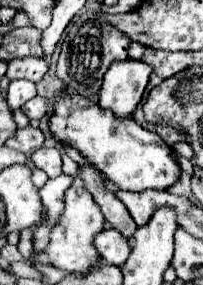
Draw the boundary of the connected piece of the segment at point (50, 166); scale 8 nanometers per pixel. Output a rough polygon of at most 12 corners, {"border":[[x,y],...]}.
{"border":[[38,148],[32,154],[36,168],[50,178],[62,174],[56,148]]}

